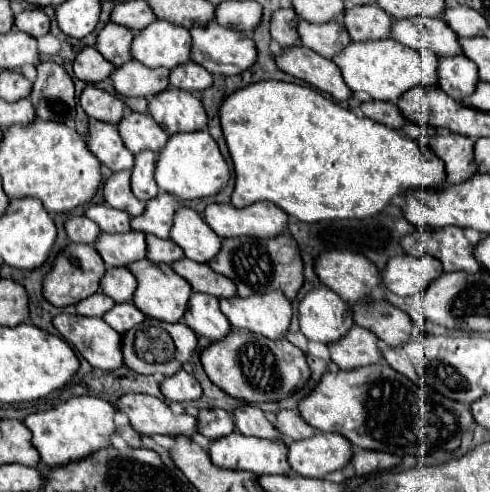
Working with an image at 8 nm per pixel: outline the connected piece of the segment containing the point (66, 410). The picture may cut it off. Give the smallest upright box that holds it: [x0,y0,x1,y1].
[24,397,116,467]

